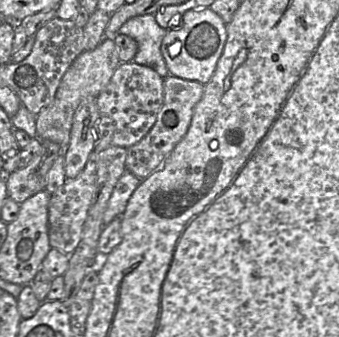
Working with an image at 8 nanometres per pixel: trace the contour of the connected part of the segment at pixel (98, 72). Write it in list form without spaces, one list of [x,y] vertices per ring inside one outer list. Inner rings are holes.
[[[105,37],[94,49],[77,56],[62,77],[53,101],[36,115],[37,139],[56,142],[62,151],[67,150],[73,116],[80,102],[86,97],[97,98],[120,63],[113,37]]]

